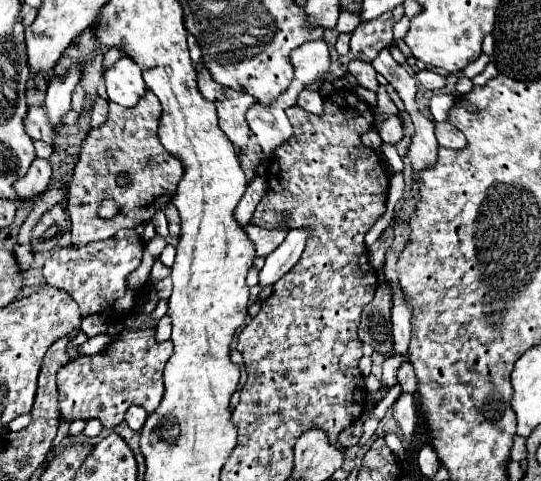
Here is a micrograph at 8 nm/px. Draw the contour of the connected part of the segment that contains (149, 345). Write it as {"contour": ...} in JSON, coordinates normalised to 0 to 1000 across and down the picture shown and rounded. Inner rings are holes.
{"contour":[[[285,682],[229,686],[218,699],[211,699],[211,707],[203,711],[203,719],[192,732],[163,740],[163,744],[129,748],[118,765],[111,765],[111,773],[107,773],[111,865],[122,869],[126,877],[133,877],[140,869],[155,869],[155,873],[185,869],[192,890],[211,890],[214,881],[222,881],[229,873],[229,857],[244,840],[262,844],[270,857],[285,857],[285,848],[299,832],[299,815],[303,815],[299,773],[303,773],[303,761],[307,761],[311,744],[318,740],[318,707],[307,707],[307,711],[292,715],[292,711],[285,711],[281,699],[285,699]]]}

